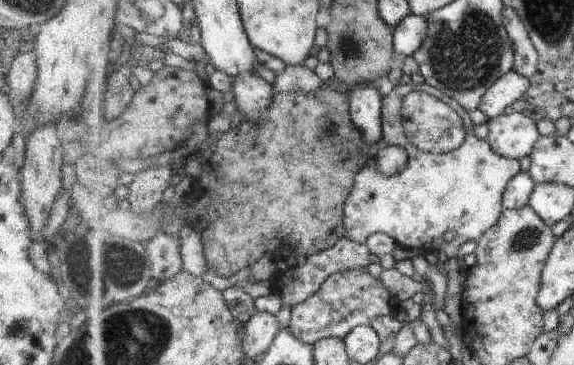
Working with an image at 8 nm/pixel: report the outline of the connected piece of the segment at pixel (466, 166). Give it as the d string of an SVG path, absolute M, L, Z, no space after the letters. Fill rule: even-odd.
M411 81L407 84L396 85L384 97L385 143L405 147L410 156L409 166L402 174L393 177L385 176L376 165L367 166L358 174L354 190L346 204L346 238L365 244L375 233L385 233L395 238L405 249L443 251L448 258L459 257L459 248L463 244L467 244L469 240L479 242L488 230L497 226L502 220L503 213L507 209L504 206L504 196L509 183L520 172L523 172L523 168L519 165L519 159L507 158L495 152L487 139L477 136L476 126L467 128L468 135L465 144L452 153L427 153L416 147L407 135L405 118L402 113L405 98L413 91L431 93L443 100L448 95L433 85L427 83L420 85ZM450 230L455 232L455 237L451 242L445 236Z

